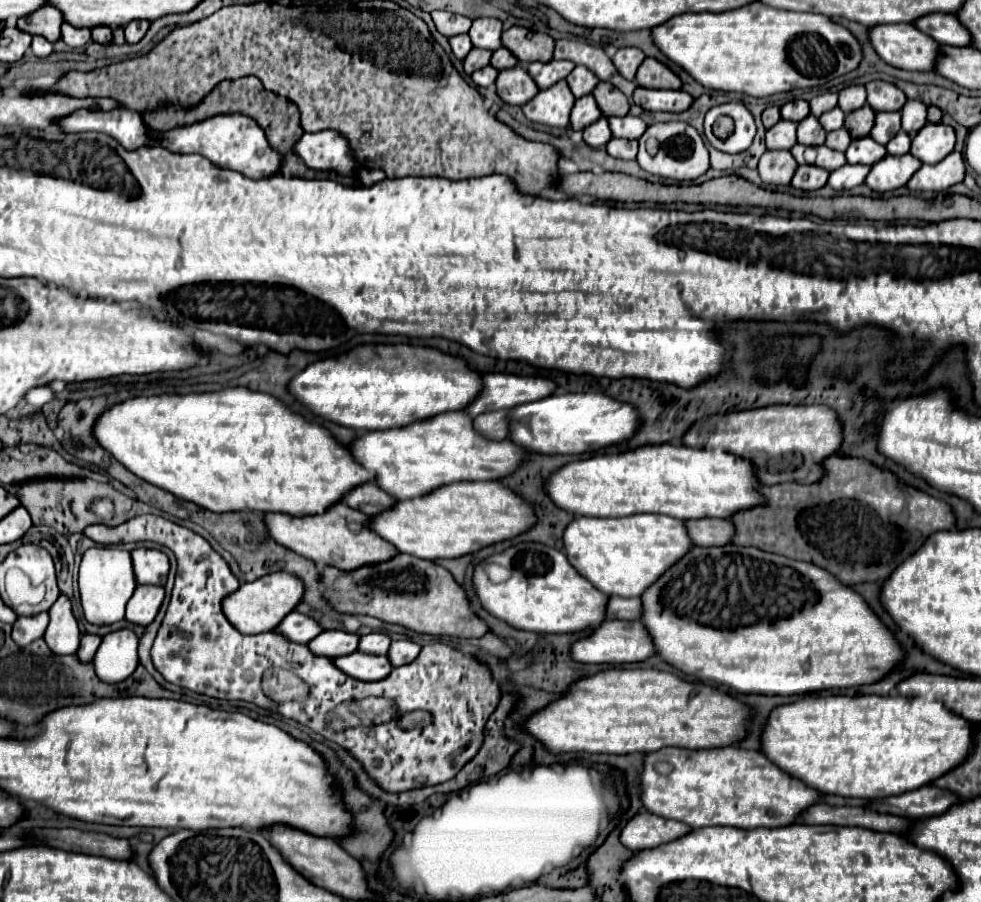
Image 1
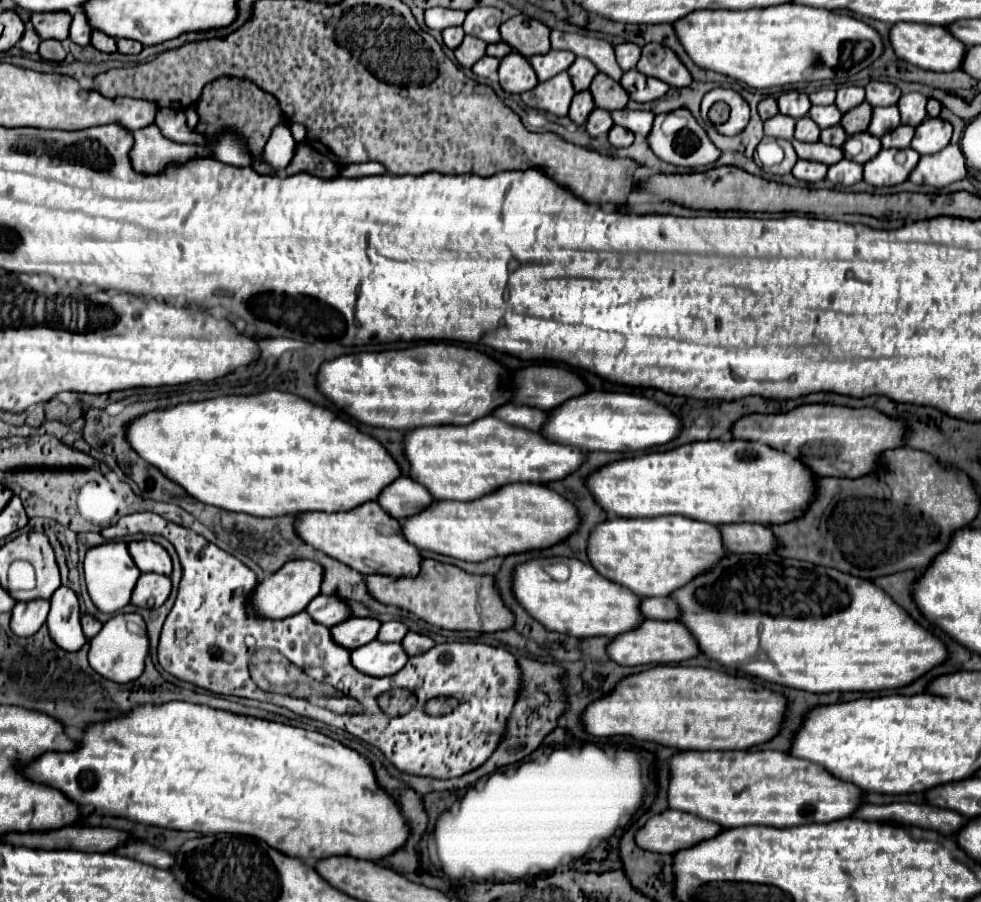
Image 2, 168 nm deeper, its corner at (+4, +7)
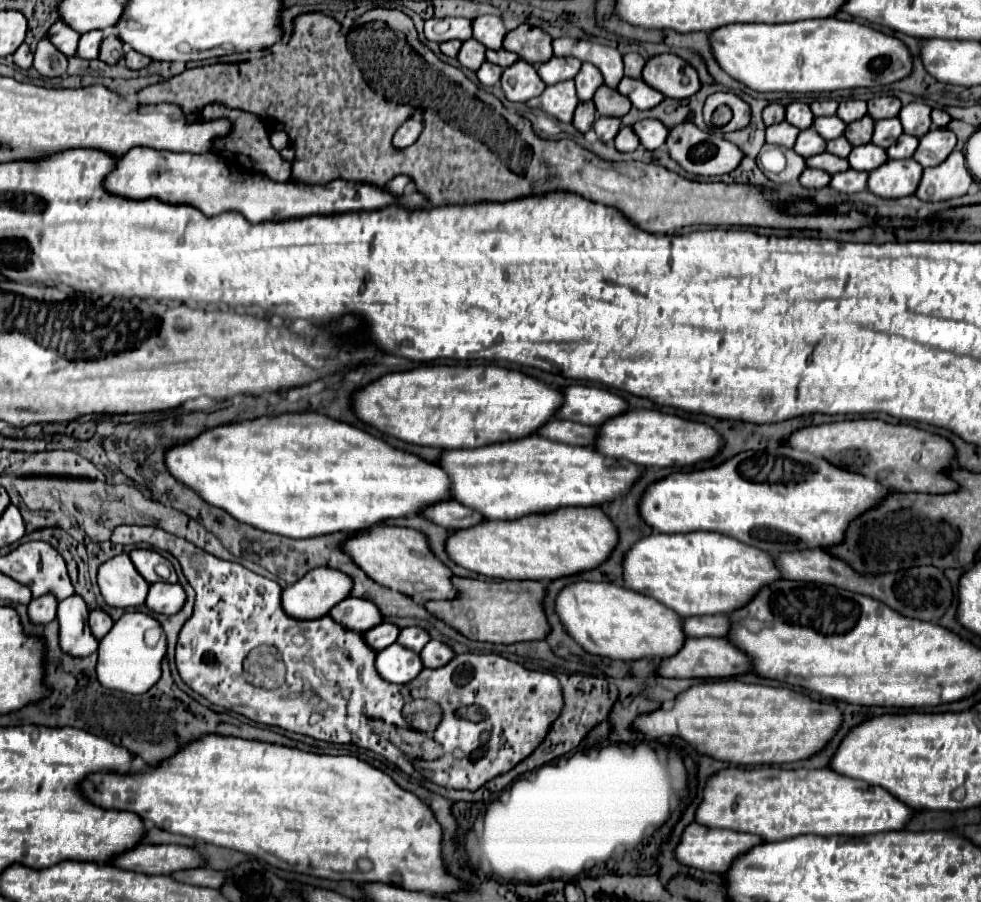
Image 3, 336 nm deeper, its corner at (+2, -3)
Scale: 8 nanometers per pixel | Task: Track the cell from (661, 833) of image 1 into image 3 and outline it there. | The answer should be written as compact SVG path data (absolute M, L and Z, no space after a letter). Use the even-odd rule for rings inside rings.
M691 823L685 833L683 839L679 843L677 851L677 859L689 867L701 869L701 871L711 871L711 873L727 873L731 863L735 863L741 855L745 855L747 851L751 851L753 847L765 843L765 839L751 835L751 833L739 833L739 831L731 831L731 829L711 829L699 823Z

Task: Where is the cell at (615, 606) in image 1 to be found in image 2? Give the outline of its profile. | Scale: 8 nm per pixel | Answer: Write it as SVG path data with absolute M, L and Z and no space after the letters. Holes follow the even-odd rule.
M643 597L639 611L645 619L677 619L679 609L671 597Z

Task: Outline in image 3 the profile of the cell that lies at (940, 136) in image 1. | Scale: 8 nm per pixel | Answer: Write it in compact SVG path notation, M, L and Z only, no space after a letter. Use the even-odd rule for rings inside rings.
M931 129L927 135L923 135L919 139L919 147L917 147L913 159L921 167L935 167L949 157L949 153L955 149L955 143L957 143L957 137L953 131Z

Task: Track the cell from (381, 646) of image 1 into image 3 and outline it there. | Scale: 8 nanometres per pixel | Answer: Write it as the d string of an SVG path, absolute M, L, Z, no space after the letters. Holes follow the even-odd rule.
M405 627L405 629L401 629L401 635L399 635L397 643L401 643L403 647L413 649L413 651L419 653L429 639L431 639L431 635L425 629L421 629L421 627Z

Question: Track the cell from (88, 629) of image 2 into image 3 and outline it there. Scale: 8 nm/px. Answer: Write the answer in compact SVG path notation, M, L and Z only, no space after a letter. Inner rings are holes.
M93 609L89 615L89 627L95 639L103 639L103 635L109 633L109 629L113 627L113 619L103 609Z

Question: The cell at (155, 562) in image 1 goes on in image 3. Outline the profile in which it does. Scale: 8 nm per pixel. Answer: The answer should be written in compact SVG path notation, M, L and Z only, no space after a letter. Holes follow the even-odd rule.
M135 549L135 551L129 553L129 557L131 557L135 569L147 579L147 583L155 583L155 581L161 579L161 577L155 573L155 569L153 569L157 563L163 563L163 561L165 561L159 553L155 553L155 551L151 551L151 549Z

